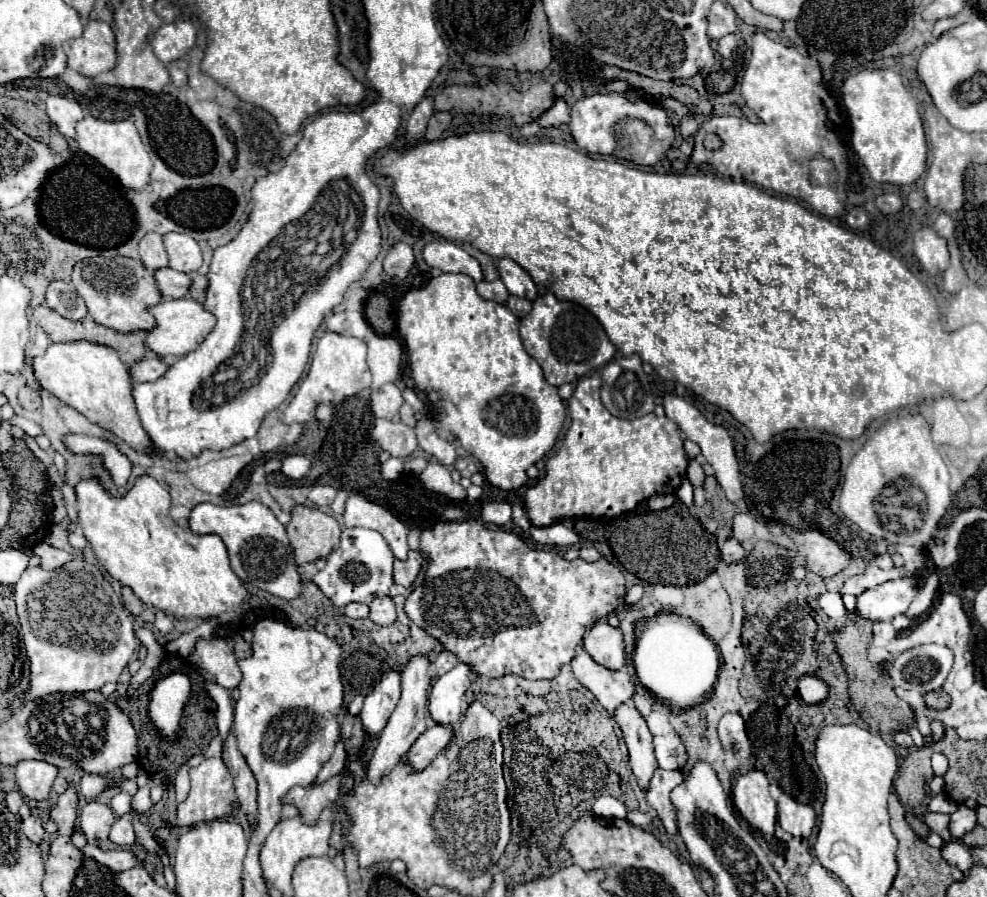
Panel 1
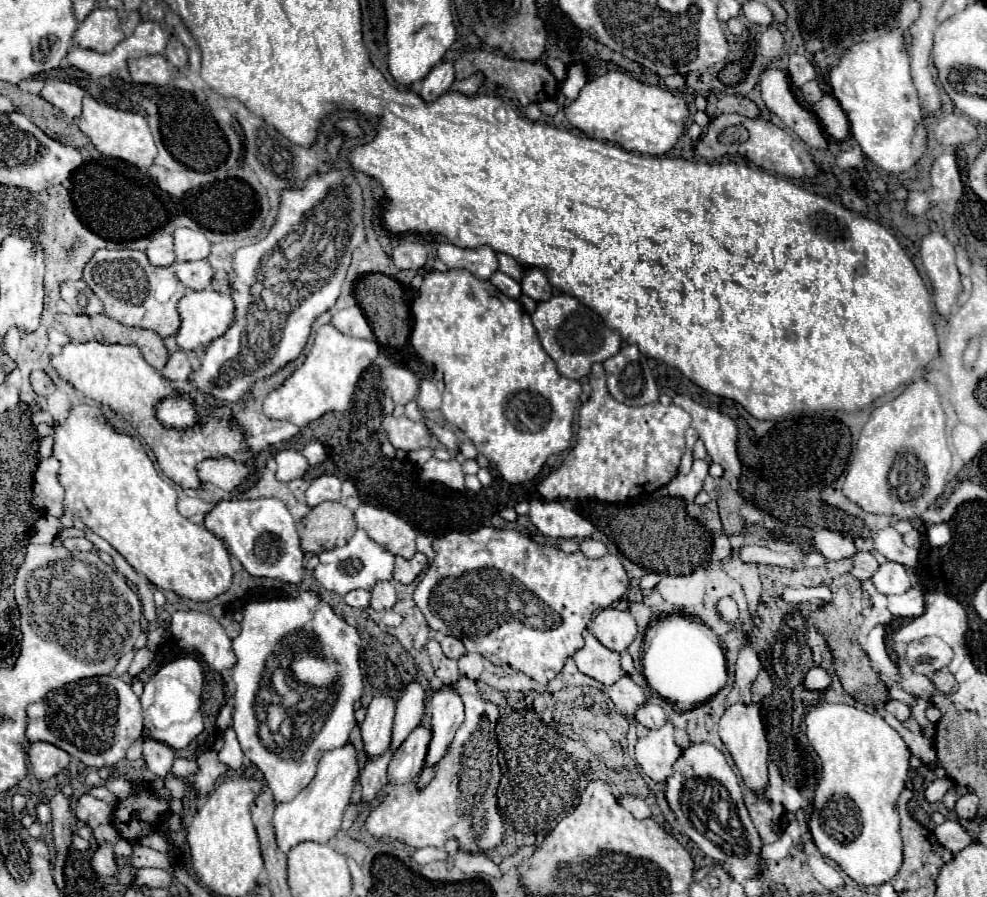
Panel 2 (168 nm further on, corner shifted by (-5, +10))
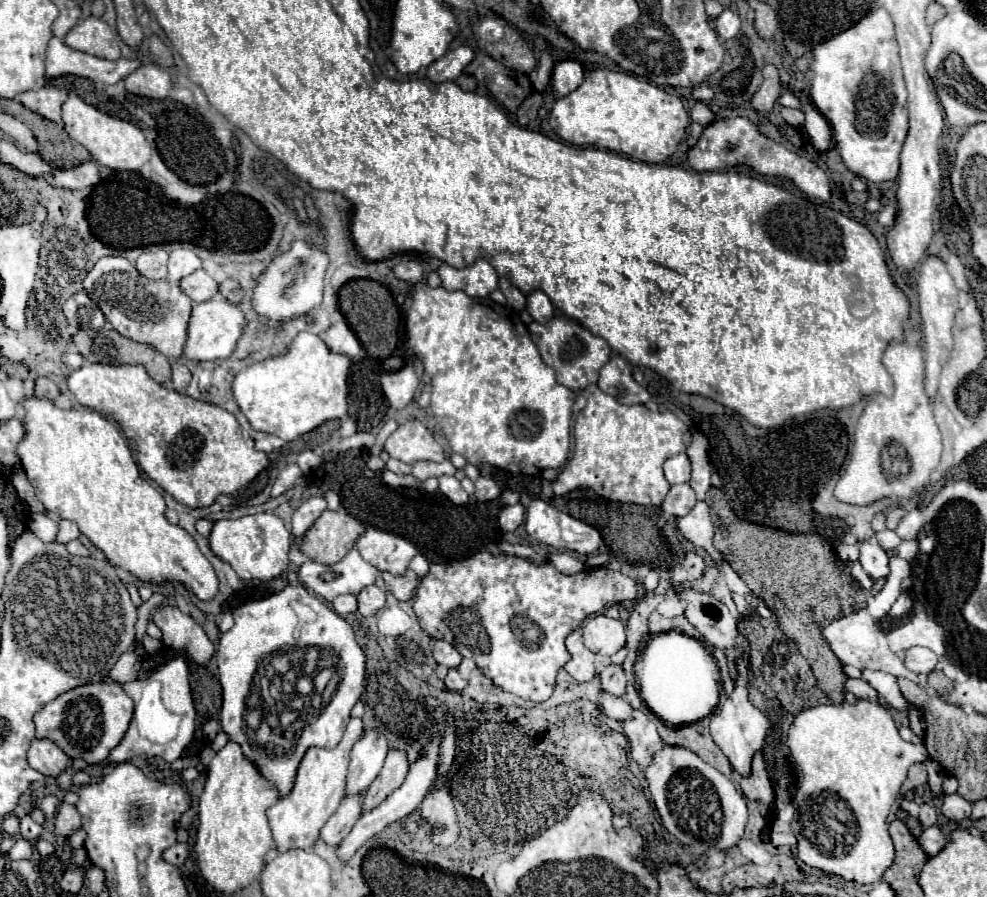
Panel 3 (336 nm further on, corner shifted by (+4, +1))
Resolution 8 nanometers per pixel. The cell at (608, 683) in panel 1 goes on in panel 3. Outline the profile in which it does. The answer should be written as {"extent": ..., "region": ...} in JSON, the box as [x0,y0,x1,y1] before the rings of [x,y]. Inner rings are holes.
{"extent":[566,630,596,682],"region":[[[574,630],[568,638],[566,638],[566,648],[572,654],[572,660],[566,664],[566,672],[576,678],[578,682],[588,682],[596,676],[596,654],[590,652],[584,644],[582,644],[582,634],[580,630]]]}

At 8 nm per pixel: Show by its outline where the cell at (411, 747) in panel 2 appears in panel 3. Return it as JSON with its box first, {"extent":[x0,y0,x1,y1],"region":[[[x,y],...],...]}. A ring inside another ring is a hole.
{"extent":[362,748,408,810],"region":[[[392,748],[386,756],[386,762],[362,798],[362,810],[372,810],[382,800],[386,800],[396,788],[402,786],[408,774],[408,754],[404,750]]]}

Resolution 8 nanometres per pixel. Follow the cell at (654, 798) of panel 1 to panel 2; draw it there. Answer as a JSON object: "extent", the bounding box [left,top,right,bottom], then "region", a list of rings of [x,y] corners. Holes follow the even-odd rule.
{"extent":[635,721,681,783],"region":[[[665,721],[659,729],[649,729],[647,735],[639,737],[635,745],[635,755],[643,771],[657,783],[665,783],[673,773],[673,763],[681,755],[681,747],[673,741],[673,725]]]}

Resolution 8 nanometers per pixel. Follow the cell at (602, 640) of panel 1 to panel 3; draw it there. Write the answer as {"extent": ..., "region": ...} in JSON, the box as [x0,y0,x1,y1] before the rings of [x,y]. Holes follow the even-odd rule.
{"extent":[582,616,626,656],"region":[[[594,616],[582,624],[584,646],[594,654],[612,656],[626,644],[626,626],[620,620],[606,616]]]}

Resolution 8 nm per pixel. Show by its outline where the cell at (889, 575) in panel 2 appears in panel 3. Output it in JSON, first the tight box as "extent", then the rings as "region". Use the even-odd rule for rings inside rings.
{"extent":[860,542,888,580],"region":[[[862,542],[860,544],[860,564],[872,580],[882,580],[888,576],[888,556],[884,548],[876,542]]]}

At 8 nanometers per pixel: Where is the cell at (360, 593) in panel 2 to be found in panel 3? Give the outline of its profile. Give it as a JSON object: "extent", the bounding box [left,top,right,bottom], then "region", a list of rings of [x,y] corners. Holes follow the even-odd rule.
{"extent":[332,596,358,616],"region":[[[338,596],[334,602],[332,602],[334,610],[342,616],[348,616],[348,614],[354,614],[358,610],[356,606],[356,596]]]}

